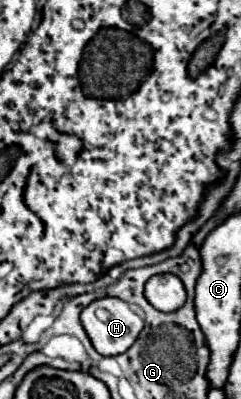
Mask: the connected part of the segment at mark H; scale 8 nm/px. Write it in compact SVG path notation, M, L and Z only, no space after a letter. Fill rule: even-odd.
M99 298L99 300L93 300L87 308L83 308L81 324L83 324L85 332L89 334L95 350L101 356L115 356L115 354L125 352L137 340L139 332L145 326L143 318L137 316L131 310L131 306L121 298Z

